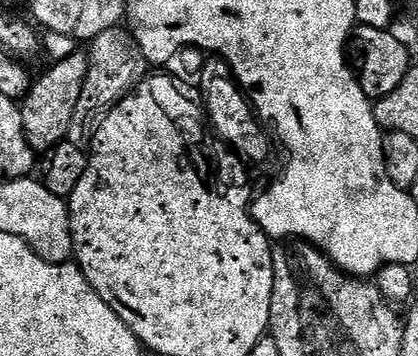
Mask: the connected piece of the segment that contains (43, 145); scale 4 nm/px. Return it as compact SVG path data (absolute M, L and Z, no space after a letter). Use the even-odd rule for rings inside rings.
M77 49L65 61L54 61L50 64L51 68L43 76L36 78L32 82L29 93L21 101L19 112L23 118L23 128L25 137L29 145L37 153L49 153L59 143L64 142L69 133L69 125L73 125L73 113L77 113L77 101L81 101L81 89L85 85L87 76L87 51Z

